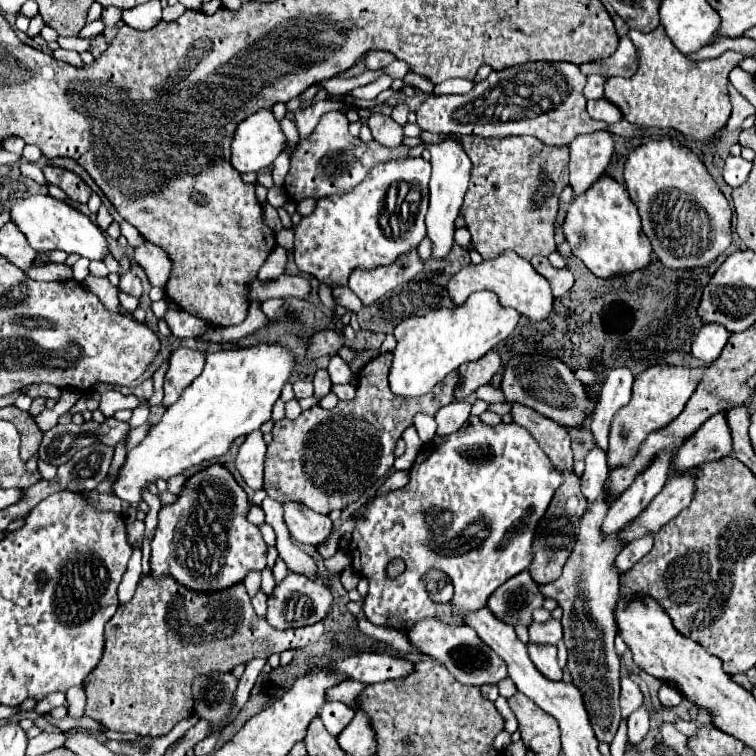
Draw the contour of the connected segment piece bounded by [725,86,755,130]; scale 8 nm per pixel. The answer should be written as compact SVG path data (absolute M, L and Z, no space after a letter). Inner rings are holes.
M729 86L729 96L731 96L731 104L733 104L733 114L731 114L725 130L737 130L737 128L741 128L741 122L747 116L755 114L755 108L733 86Z

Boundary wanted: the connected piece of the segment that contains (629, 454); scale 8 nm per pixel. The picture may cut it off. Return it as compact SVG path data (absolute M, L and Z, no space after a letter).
M657 364L641 374L635 376L633 382L633 394L629 404L625 404L613 418L611 426L611 438L609 438L609 452L607 462L609 468L613 466L625 466L625 462L633 460L633 454L637 454L637 446L655 430L669 424L673 418L677 418L691 394L697 388L697 380L689 368L683 366L669 366L669 364Z

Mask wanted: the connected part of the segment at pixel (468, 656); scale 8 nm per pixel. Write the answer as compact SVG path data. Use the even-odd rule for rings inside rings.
M427 618L427 620L417 620L411 626L401 628L401 632L407 636L409 644L419 654L427 654L427 656L439 660L465 686L499 684L503 678L507 678L505 660L501 656L493 654L493 650L489 646L485 646L481 642L481 638L477 638L477 634L473 634L473 630L469 630L469 626L449 626L435 618Z

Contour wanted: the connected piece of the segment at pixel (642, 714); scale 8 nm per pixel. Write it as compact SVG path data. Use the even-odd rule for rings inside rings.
M641 704L639 710L635 710L635 714L629 716L627 722L629 722L629 740L633 744L639 744L649 730L649 710L647 710L647 706Z

